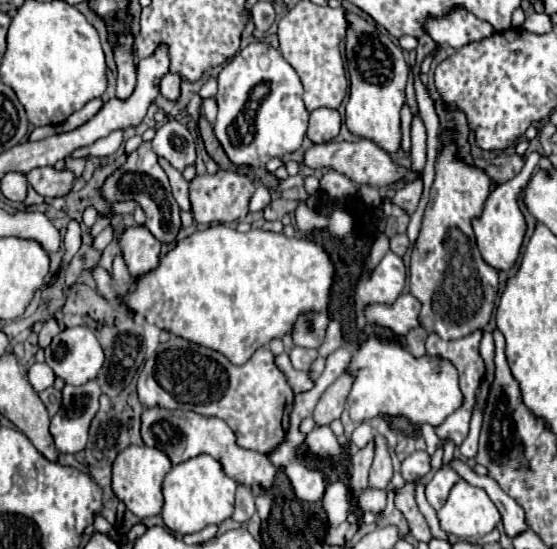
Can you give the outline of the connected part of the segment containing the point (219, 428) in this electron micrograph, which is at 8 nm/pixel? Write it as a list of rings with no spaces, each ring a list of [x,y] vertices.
[[[147,408],[145,416],[141,418],[141,436],[147,446],[153,446],[153,448],[159,448],[161,452],[165,452],[173,464],[185,462],[199,454],[209,454],[223,464],[225,472],[235,482],[249,486],[253,490],[261,488],[265,492],[271,492],[273,478],[275,478],[275,466],[269,460],[269,456],[241,448],[237,444],[237,436],[221,418],[213,418],[213,416],[209,418],[209,416],[189,412],[189,410]]]

